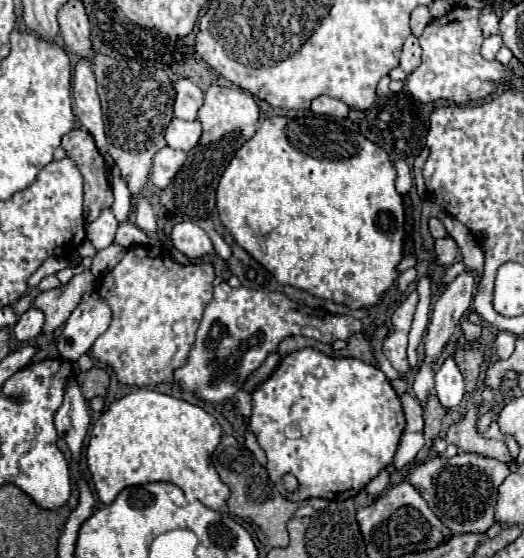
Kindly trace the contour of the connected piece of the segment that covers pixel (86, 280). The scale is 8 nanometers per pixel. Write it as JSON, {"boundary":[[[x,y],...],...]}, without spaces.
{"boundary":[[[82,272],[70,278],[68,284],[62,284],[60,288],[40,292],[34,300],[34,306],[40,308],[46,314],[44,332],[54,332],[58,326],[62,326],[72,310],[80,304],[84,292],[94,288],[94,280],[90,274]]]}

